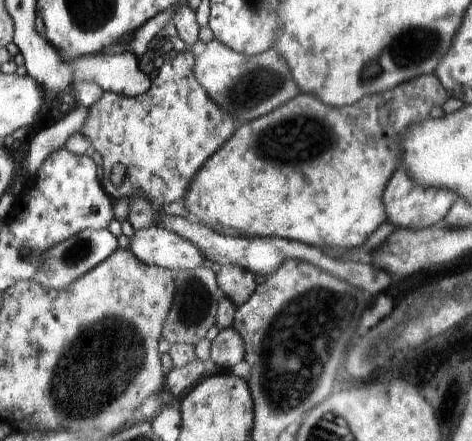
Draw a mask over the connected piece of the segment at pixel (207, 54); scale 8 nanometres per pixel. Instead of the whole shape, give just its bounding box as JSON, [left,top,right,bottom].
[189,39,301,124]

